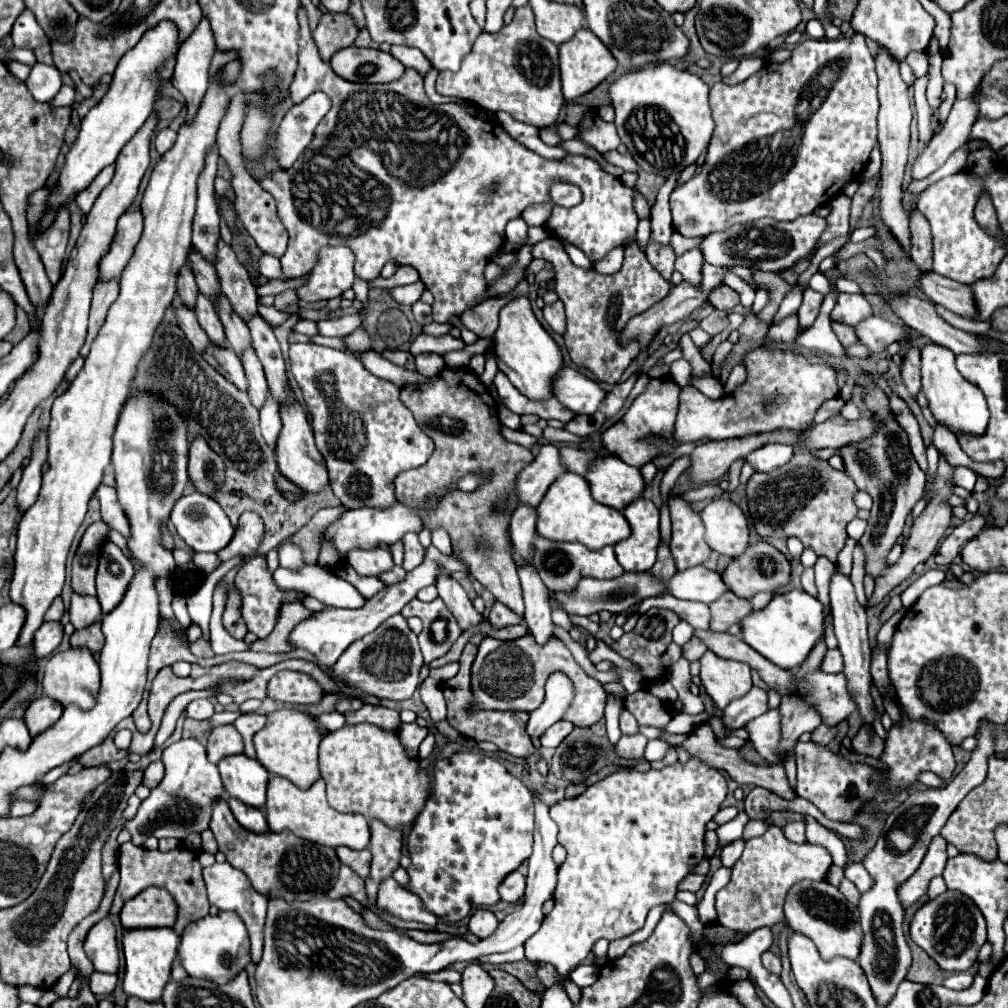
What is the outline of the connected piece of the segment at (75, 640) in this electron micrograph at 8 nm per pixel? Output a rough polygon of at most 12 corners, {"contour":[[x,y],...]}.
{"contour":[[100,622],[74,630],[70,644],[100,652],[104,634]]}

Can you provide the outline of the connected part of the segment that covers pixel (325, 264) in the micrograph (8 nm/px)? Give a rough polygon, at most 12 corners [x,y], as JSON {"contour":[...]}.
{"contour":[[346,246],[322,248],[304,302],[330,300],[354,282],[354,254]]}

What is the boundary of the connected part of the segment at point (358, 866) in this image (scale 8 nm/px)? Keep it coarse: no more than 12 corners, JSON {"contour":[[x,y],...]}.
{"contour":[[338,846],[338,858],[362,878],[370,872],[368,848]]}

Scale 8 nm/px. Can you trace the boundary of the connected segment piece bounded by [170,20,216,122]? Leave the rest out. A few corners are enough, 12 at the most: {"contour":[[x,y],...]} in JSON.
{"contour":[[208,20],[180,46],[170,80],[188,106],[186,122],[208,90],[216,52]]}

